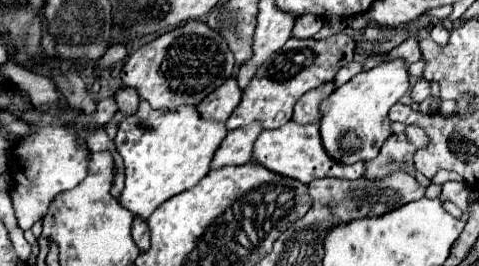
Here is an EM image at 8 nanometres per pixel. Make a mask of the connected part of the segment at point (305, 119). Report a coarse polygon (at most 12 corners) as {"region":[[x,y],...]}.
{"region":[[325,83],[299,99],[293,121],[309,125],[319,119],[319,103],[333,93]]}

